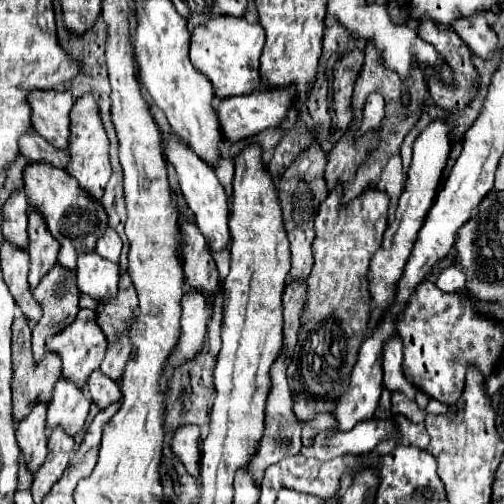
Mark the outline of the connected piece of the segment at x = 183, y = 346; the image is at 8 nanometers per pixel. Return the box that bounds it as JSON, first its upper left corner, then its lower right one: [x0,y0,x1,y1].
[169,289,217,367]

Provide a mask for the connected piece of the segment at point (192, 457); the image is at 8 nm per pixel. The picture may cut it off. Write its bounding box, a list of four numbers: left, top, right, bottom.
[173,425,201,479]

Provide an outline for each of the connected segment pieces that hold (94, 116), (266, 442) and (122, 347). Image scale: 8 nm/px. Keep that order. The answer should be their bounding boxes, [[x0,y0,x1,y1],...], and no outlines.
[[67,93,111,199],[249,351,301,483],[101,335,131,381]]

